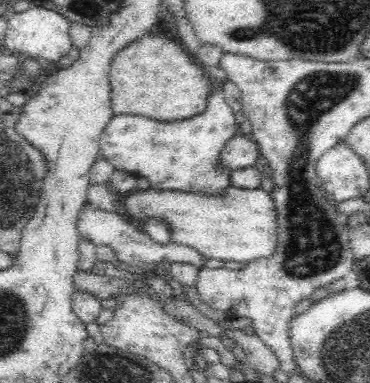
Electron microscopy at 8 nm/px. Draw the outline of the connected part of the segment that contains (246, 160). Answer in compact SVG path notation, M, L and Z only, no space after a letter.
M237 133L228 139L220 154L218 165L226 171L236 171L255 166L260 156L258 146L252 138Z

